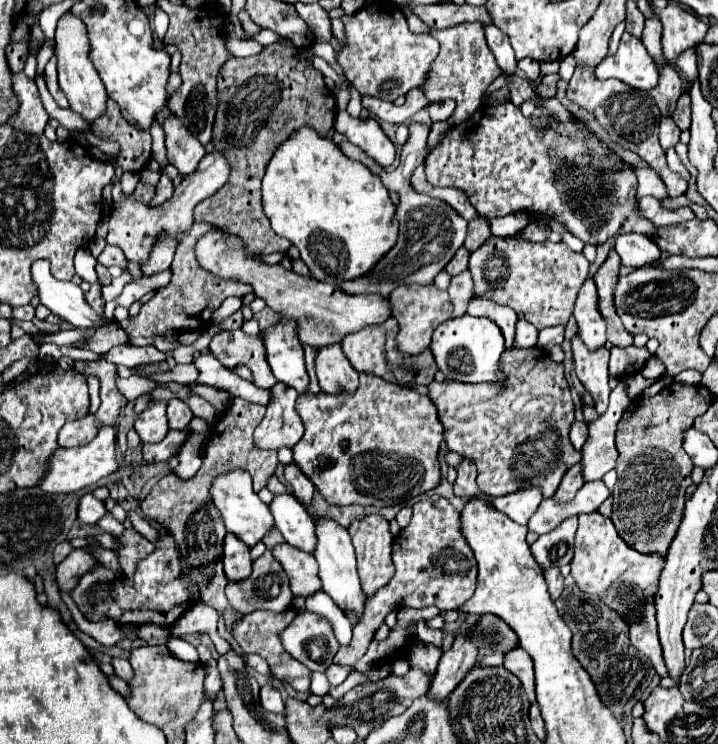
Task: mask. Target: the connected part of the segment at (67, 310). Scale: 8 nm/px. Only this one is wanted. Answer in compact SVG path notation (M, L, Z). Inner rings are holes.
M47 260L33 262L33 280L39 288L41 304L53 314L71 322L75 328L87 330L107 324L107 318L95 314L95 310L85 302L83 290L77 284L61 282L51 276Z

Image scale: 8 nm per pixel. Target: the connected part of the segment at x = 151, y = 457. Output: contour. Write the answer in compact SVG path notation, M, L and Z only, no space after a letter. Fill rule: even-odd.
M171 430L165 440L161 442L155 442L155 444L145 444L143 446L143 456L145 456L145 462L165 462L169 458L173 458L177 454L177 448L181 446L181 442L185 440L187 436L187 430L185 432L179 432L179 430Z

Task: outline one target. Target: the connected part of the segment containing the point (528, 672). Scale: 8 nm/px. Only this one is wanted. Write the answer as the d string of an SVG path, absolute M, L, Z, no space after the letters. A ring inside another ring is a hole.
M515 646L513 650L509 650L509 652L505 654L503 666L505 666L505 670L509 670L511 674L515 674L515 676L521 680L521 684L523 684L523 688L525 688L529 700L535 702L533 660L529 658L529 654L527 654L525 650L521 650L521 646Z

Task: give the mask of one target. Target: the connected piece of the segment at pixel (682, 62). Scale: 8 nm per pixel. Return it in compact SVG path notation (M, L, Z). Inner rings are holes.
M689 48L683 52L683 56L677 56L677 60L671 64L681 78L685 80L685 90L689 92L689 86L693 86L693 78L699 78L699 70L697 70L697 60L695 60L695 50Z

